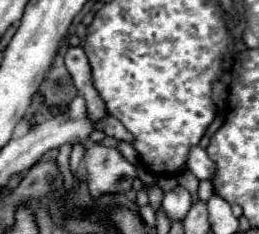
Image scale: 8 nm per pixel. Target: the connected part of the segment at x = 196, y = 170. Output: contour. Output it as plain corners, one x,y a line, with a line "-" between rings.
193,147
189,153
189,161
187,161
187,169
197,177
197,179
213,179
217,167
213,165
211,157
207,155
205,149
201,147

